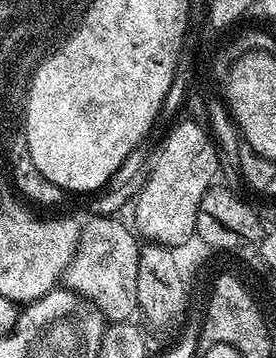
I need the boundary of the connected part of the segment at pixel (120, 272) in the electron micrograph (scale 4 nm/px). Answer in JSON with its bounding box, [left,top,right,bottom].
[65,216,141,322]

